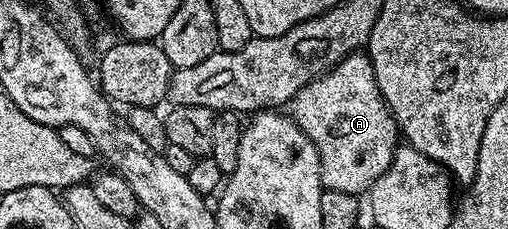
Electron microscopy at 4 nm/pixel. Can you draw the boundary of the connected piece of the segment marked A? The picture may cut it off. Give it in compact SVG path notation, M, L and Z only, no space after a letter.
M364 51L353 52L299 90L289 101L287 112L315 142L321 159L321 182L328 191L368 193L397 153L399 129L379 94L373 64Z

